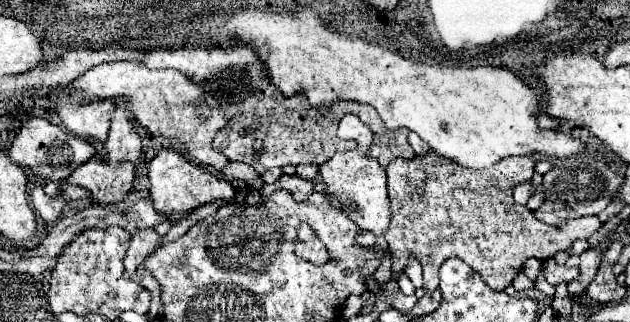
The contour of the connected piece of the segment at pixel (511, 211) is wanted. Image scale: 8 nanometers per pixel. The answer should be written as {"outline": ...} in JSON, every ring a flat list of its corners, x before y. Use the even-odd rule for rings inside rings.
{"outline":[[432,149,426,155,416,155,414,159,402,159,402,157,394,159,386,167,392,217,388,231,384,233,384,239,388,241,392,253,392,271,402,273,406,259,416,257,424,273,424,291,432,293,434,289,438,289,440,265,450,257,458,257,464,263,468,263,474,271,478,271,492,289,504,291,512,283,512,279,522,271,524,263,530,257,548,259,558,251,566,251,570,243,576,239,590,239,602,227,598,217,578,217,562,223,560,227,550,227,538,221,528,207,514,203,512,191,518,183,524,183,534,175,534,165,538,161,536,157,538,157,536,153,530,153,526,157,510,157,482,171,460,167,456,161,442,157]]}

